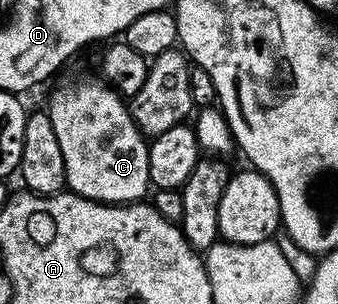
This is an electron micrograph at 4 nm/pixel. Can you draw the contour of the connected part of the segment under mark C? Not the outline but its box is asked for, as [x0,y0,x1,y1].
[48,78,152,203]

